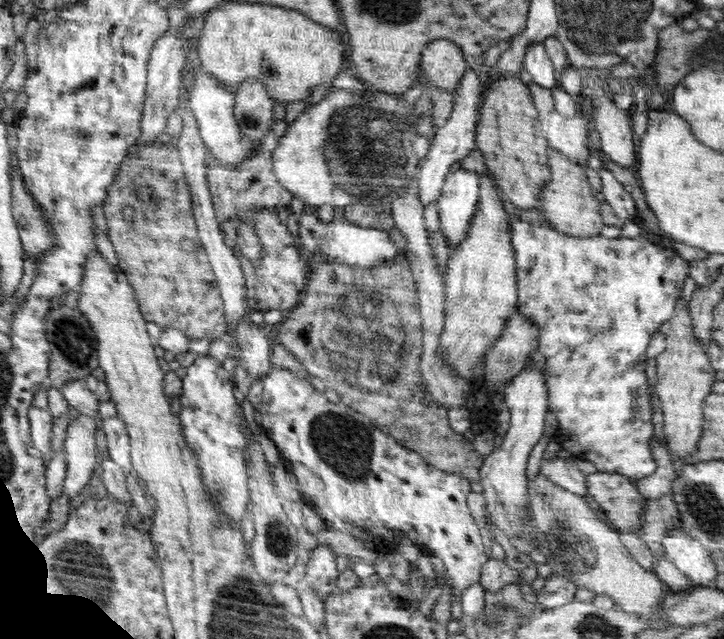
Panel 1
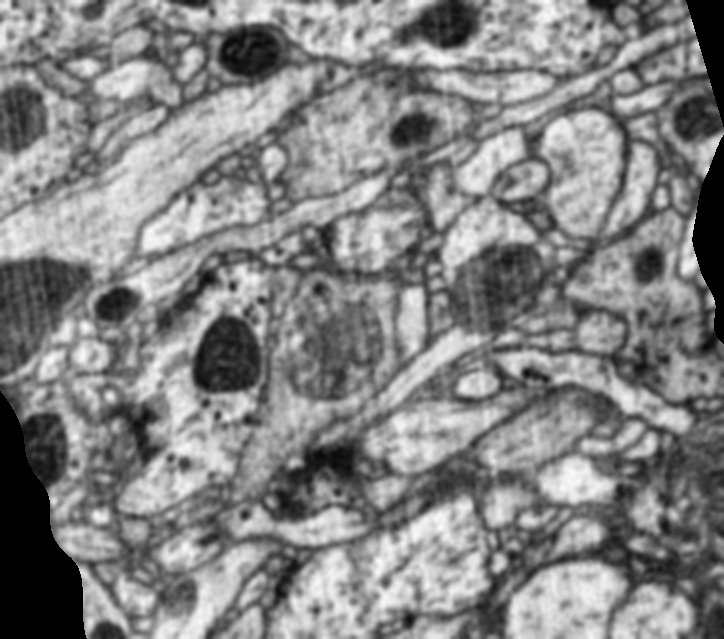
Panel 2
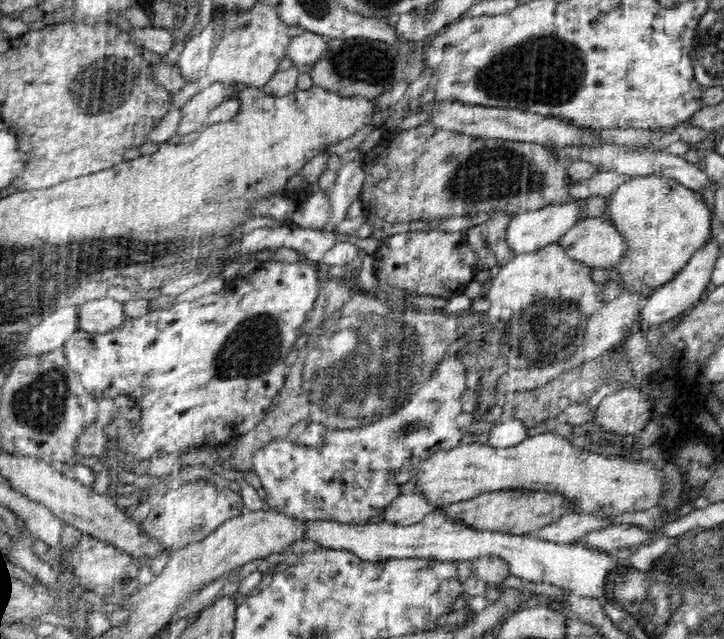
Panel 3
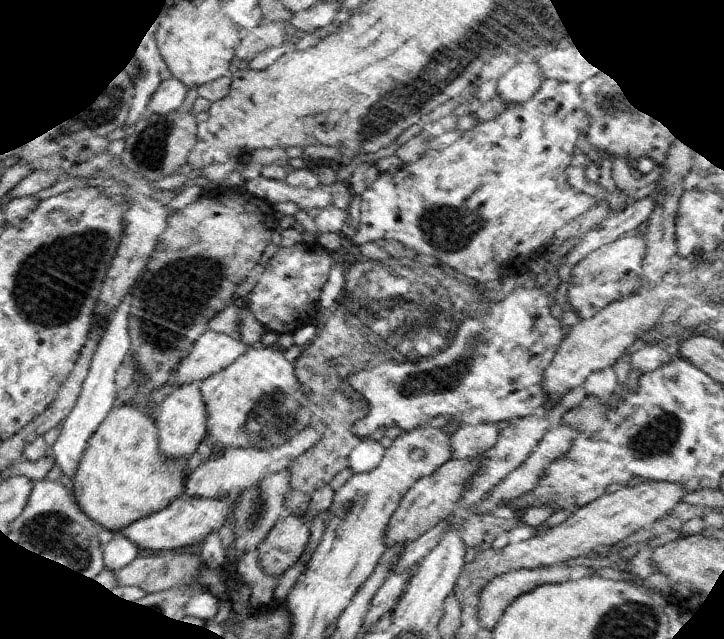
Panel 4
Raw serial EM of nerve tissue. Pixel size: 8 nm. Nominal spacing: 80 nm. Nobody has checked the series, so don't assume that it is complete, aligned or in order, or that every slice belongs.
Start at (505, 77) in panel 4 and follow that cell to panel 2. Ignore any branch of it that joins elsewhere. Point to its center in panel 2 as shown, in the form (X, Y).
(90, 356)

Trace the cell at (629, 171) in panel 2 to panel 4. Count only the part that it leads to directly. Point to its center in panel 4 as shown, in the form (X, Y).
(181, 523)

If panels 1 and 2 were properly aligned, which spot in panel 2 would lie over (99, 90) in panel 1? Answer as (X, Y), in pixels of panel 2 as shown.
(500, 30)

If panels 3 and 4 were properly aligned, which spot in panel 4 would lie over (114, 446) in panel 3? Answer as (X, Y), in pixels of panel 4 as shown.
(608, 178)

